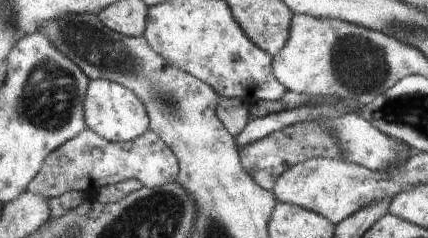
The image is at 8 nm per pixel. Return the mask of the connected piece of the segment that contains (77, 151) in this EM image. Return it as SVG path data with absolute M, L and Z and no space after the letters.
M88 128L46 158L41 173L34 178L28 191L46 198L59 197L71 190L100 190L131 179L140 180L145 187L155 188L176 182L180 173L181 164L177 155L152 130L134 141L116 143Z

